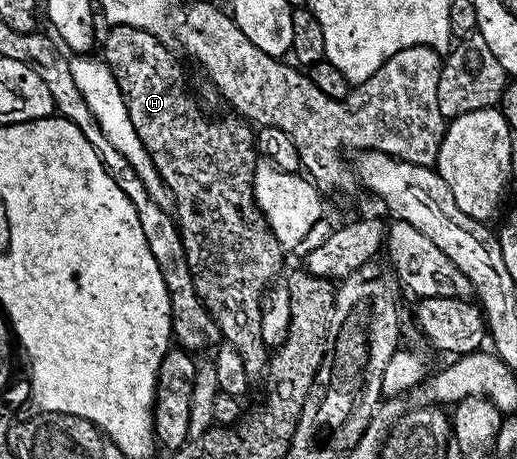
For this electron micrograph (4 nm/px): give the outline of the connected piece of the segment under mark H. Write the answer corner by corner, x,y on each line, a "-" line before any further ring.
114,26
108,27
109,35
105,38
105,54
103,53
103,61
109,70
115,76
119,92
123,96
123,100
127,104
127,112
131,124
135,128
135,132
139,136
139,140
143,144
143,148
149,153
149,158
153,162
153,167
159,172
159,176
165,182
165,189
171,195
172,205
177,205
175,209
175,221
177,228
181,232
181,243
185,249
185,259
189,265
189,270
193,273
193,283
197,295
201,297
201,303
205,305
205,311
213,318
213,322
219,328
221,338
231,347
235,348
235,352
239,352
239,356
243,360
243,372
247,372
247,380
251,384
257,384
264,379
269,373
269,356
270,347
265,345
263,336
263,316
261,315
261,297
267,287
278,277
277,274
281,270
281,254
283,248
279,244
279,240
275,237
272,230
265,223
265,216
257,206
257,202
253,198
253,173
259,165
259,155
257,153
257,144
255,141
255,130
250,123
246,122
240,116
228,116
229,118
221,118
218,122
212,122
211,119
205,118
203,111
197,107
195,99
189,95
189,90
185,87
185,78
181,75
181,66
177,63
177,58
157,39
158,35
151,30
143,28
135,28
134,26

